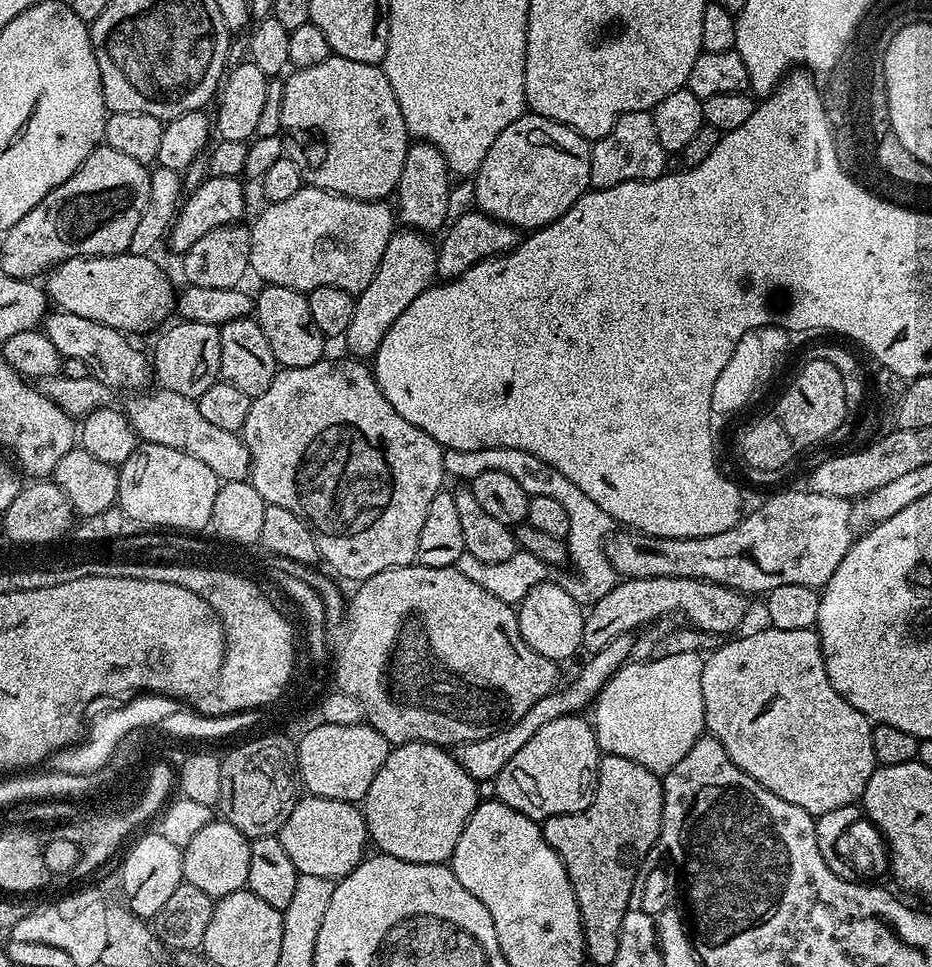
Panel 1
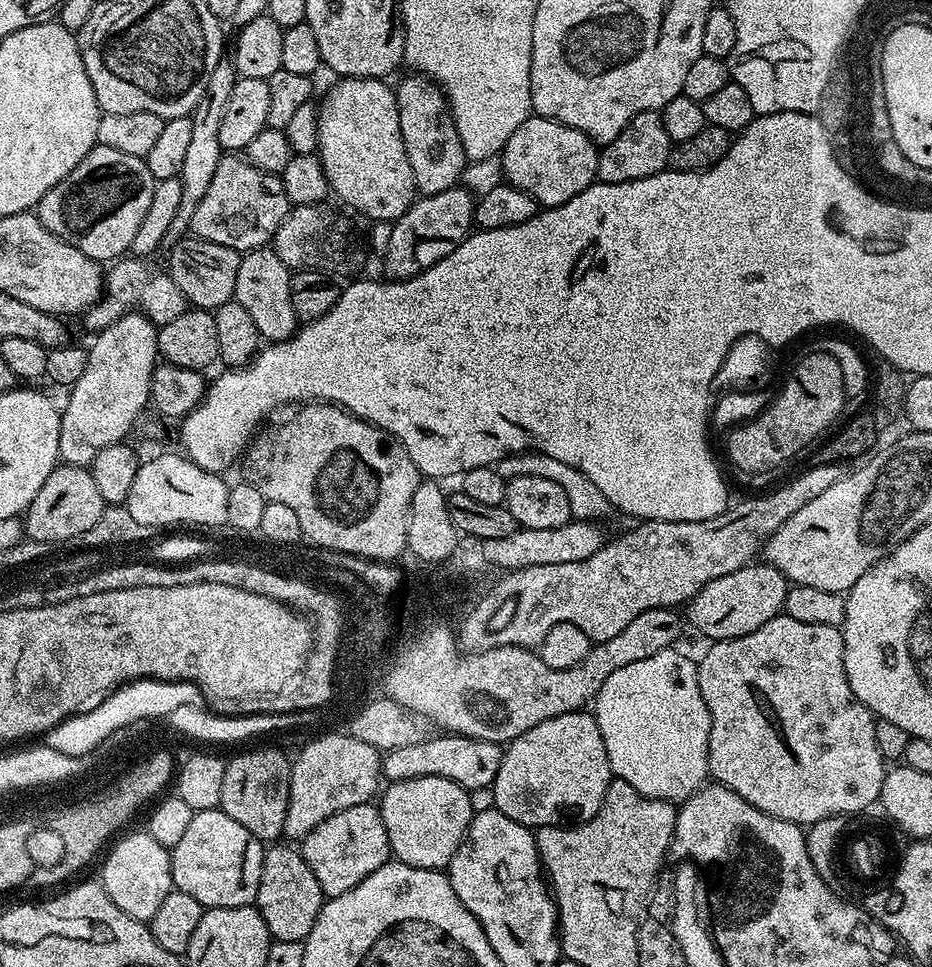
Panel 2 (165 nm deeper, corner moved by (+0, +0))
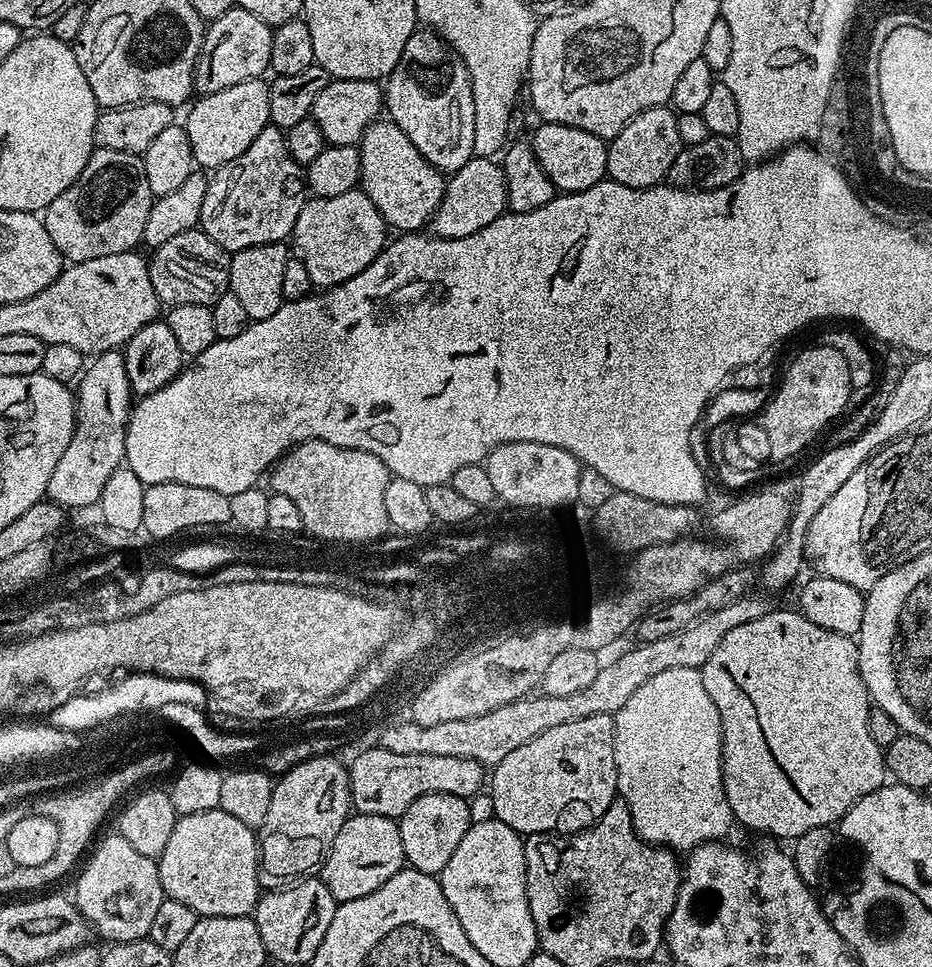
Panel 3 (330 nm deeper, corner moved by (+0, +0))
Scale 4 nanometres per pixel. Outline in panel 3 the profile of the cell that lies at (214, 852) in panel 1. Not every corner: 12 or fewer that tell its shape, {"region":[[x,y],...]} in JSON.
{"region":[[215,808],[181,816],[158,858],[197,917],[252,916],[258,836]]}

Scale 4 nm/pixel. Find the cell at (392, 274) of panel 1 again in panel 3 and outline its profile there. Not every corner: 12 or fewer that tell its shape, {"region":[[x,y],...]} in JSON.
{"region":[[473,155],[430,221],[441,240],[478,234],[508,207],[504,169]]}

